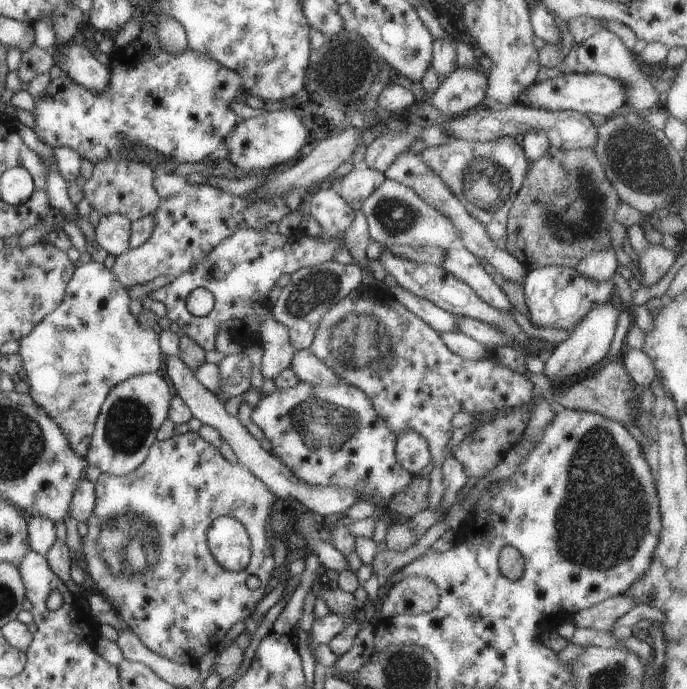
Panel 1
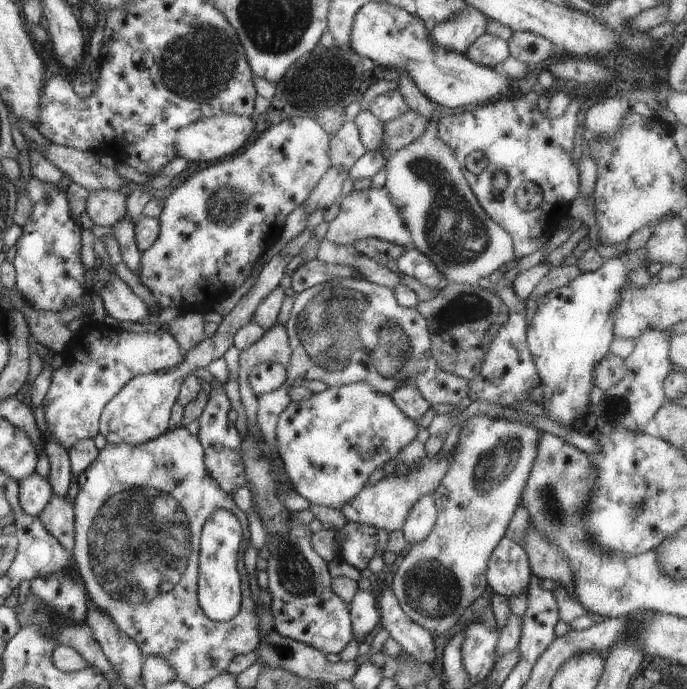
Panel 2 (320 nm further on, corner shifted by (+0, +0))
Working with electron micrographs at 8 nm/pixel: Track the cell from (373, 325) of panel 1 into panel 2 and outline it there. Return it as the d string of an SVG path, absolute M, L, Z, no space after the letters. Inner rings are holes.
M335 277L331 278L330 281L325 281L305 290L302 290L300 293L294 295L294 301L292 302L292 307L288 316L287 321L283 325L286 330L286 335L288 338L288 345L290 346L290 355L286 364L286 377L285 380L281 383L281 386L278 386L275 390L272 390L268 393L263 393L256 398L257 402L257 422L259 430L262 433L262 438L266 444L269 444L273 450L275 450L275 427L276 420L278 419L279 413L285 407L287 401L289 401L287 396L287 391L291 386L297 386L297 380L302 379L311 379L311 380L321 380L324 382L327 387L340 387L349 383L354 382L364 382L367 383L370 387L373 387L377 392L390 394L391 391L394 391L394 388L397 388L401 383L413 383L417 390L421 393L423 399L425 399L429 406L434 404L456 404L461 398L468 394L468 380L455 376L451 373L446 373L444 370L441 370L433 361L430 351L430 340L428 328L426 325L426 320L419 314L415 308L403 308L397 304L395 300L392 289L372 283L363 277Z

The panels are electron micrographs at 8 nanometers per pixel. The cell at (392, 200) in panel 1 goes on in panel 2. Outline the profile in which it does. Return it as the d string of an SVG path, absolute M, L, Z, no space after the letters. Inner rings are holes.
M430 120L419 138L387 156L384 187L389 194L389 202L401 214L414 248L432 260L447 282L475 285L479 278L488 276L505 262L515 261L511 252L511 238L483 212L455 162L453 152L436 135L436 122Z

